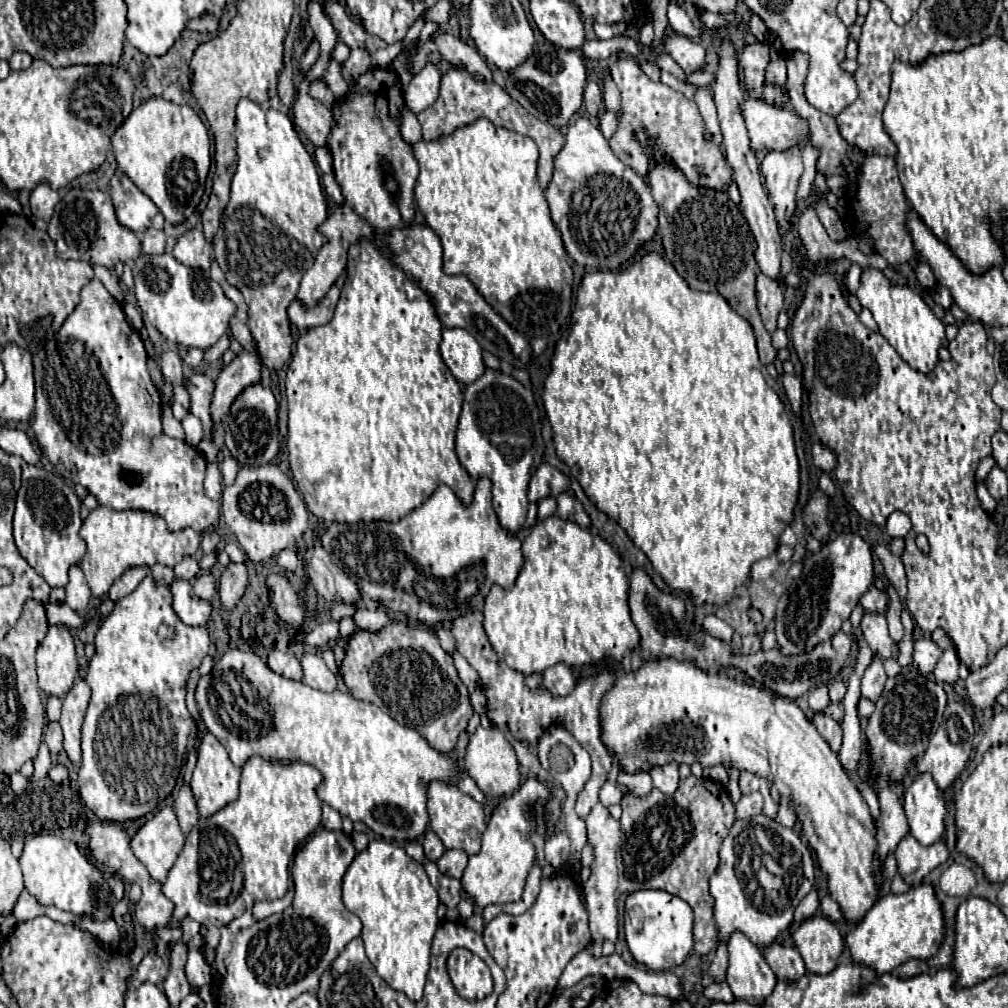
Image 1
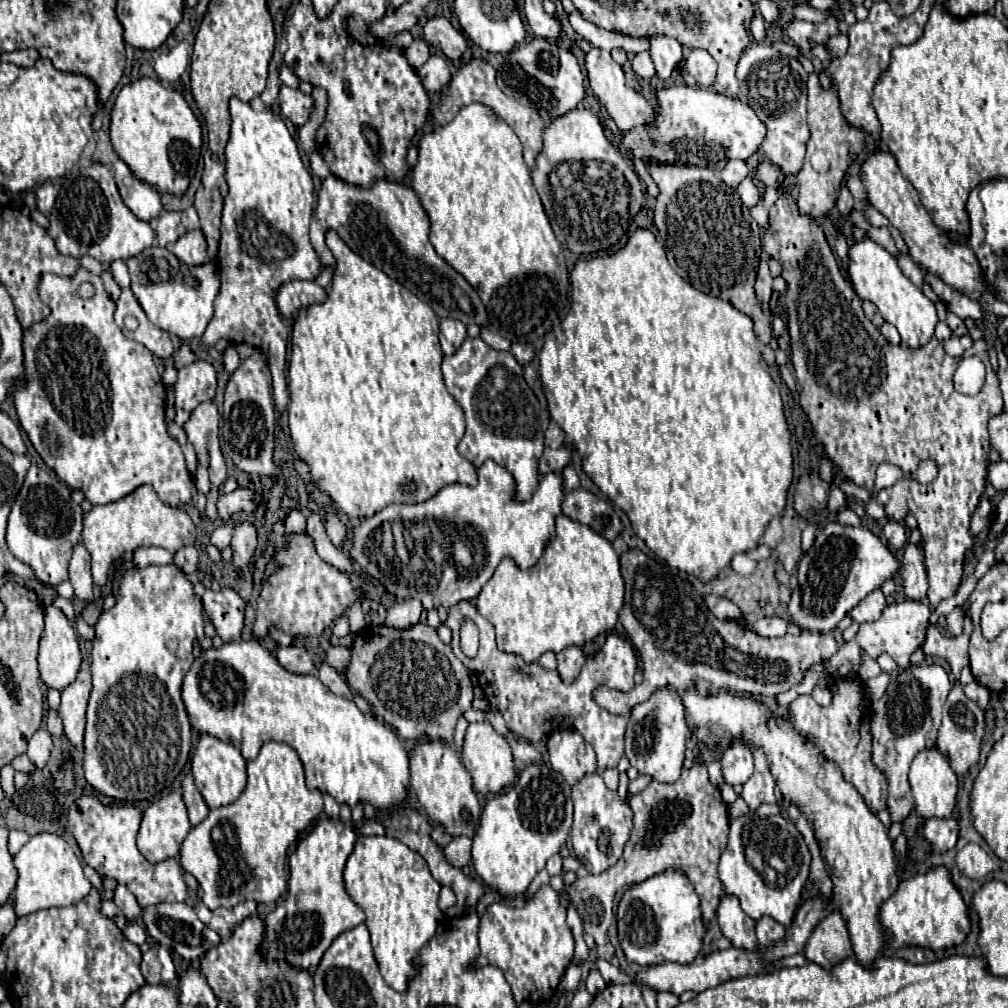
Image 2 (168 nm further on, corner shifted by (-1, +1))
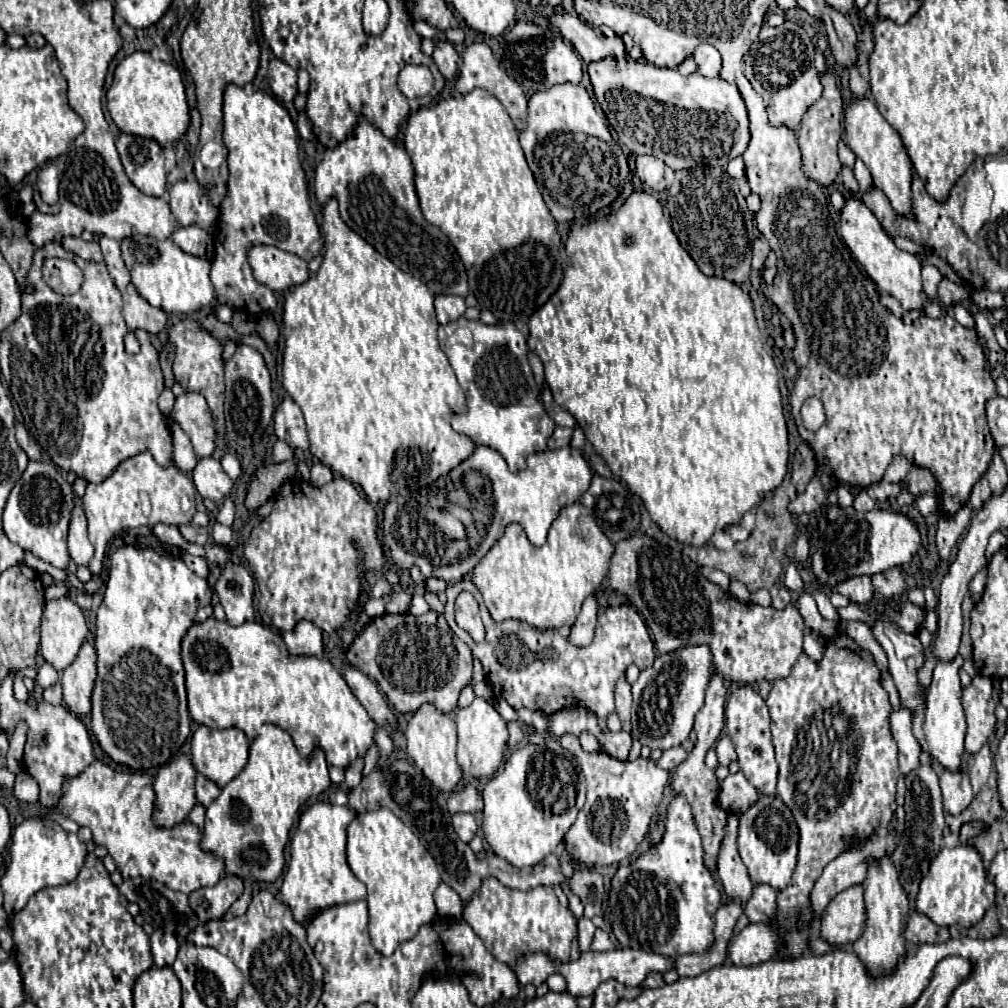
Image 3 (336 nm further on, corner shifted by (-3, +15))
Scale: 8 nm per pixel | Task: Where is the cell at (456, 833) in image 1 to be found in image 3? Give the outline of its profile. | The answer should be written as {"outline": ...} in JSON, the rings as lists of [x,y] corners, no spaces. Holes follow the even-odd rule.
{"outline":[[[424,703],[416,709],[406,727],[406,741],[408,741],[408,757],[414,761],[416,767],[422,769],[424,777],[438,787],[440,791],[454,791],[460,785],[462,769],[456,763],[456,723],[446,713],[438,713],[432,703]]]}

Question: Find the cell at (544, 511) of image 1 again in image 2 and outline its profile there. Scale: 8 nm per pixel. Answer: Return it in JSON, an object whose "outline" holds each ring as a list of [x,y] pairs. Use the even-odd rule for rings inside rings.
{"outline":[[[566,467],[566,469],[562,471],[562,483],[564,483],[564,491],[566,491],[566,493],[568,493],[568,491],[574,491],[574,489],[578,487],[578,475],[574,473],[572,467]]]}

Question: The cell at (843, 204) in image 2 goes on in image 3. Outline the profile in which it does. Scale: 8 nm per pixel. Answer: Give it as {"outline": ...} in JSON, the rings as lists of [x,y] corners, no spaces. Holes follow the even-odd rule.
{"outline":[[[844,141],[838,143],[838,153],[840,153],[840,161],[852,169],[852,167],[854,167],[854,159],[856,159],[856,155],[854,155],[854,151],[852,151]]]}

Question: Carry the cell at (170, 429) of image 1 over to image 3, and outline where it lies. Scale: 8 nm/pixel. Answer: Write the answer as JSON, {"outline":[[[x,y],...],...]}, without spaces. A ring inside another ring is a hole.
{"outline":[[[178,423],[172,425],[172,443],[174,443],[174,463],[178,469],[182,469],[184,473],[192,473],[192,469],[196,467],[198,463],[198,457],[192,449],[192,443],[190,439],[186,437],[186,433],[182,431],[182,427]]]}

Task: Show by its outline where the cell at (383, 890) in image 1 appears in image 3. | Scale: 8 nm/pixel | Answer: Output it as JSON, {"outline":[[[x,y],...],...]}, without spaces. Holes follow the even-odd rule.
{"outline":[[[374,809],[366,813],[358,813],[350,825],[346,827],[348,833],[348,865],[352,873],[366,883],[368,887],[368,933],[372,945],[382,955],[392,955],[394,949],[406,941],[412,939],[418,929],[426,923],[430,923],[436,917],[436,905],[434,905],[434,891],[440,885],[440,873],[436,867],[436,861],[428,853],[428,849],[420,843],[420,839],[390,811],[390,809]]]}

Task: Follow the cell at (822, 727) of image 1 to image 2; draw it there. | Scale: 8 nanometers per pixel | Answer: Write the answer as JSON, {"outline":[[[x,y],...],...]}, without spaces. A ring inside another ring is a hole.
{"outline":[[[846,677],[840,681],[832,681],[832,695],[834,695],[834,701],[830,707],[820,707],[810,695],[800,695],[796,701],[792,701],[790,715],[798,731],[806,737],[814,737],[822,753],[840,765],[844,779],[858,789],[866,805],[876,813],[886,807],[888,781],[870,761],[870,747],[872,747],[872,737],[868,727],[870,709],[864,707],[866,705],[864,689],[856,679]]]}

